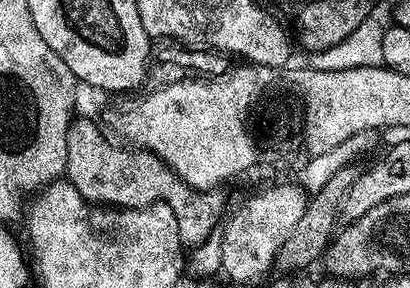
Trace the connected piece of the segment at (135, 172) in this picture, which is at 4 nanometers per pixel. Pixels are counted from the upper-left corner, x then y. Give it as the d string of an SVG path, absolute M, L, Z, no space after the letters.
M74 117L67 132L67 181L87 201L123 210L143 210L154 202L166 202L179 224L179 236L186 247L203 244L203 240L212 236L225 210L221 192L196 190L187 185L163 159L146 149L126 148L121 144L112 146L93 122L90 117Z

